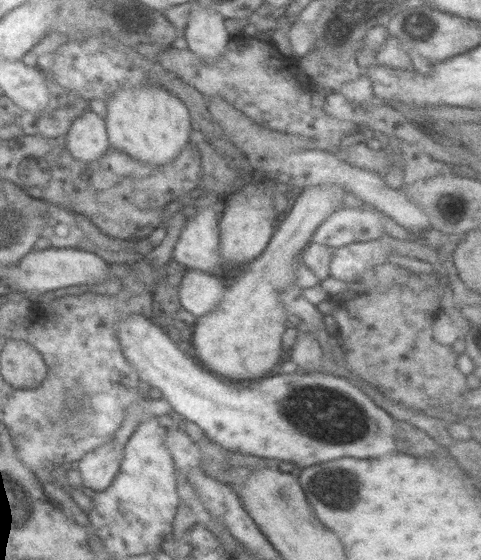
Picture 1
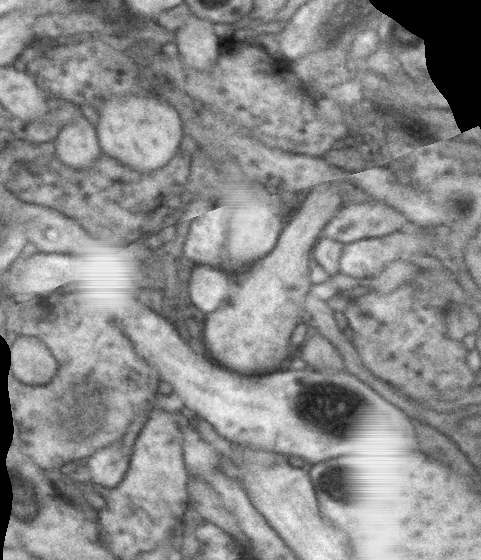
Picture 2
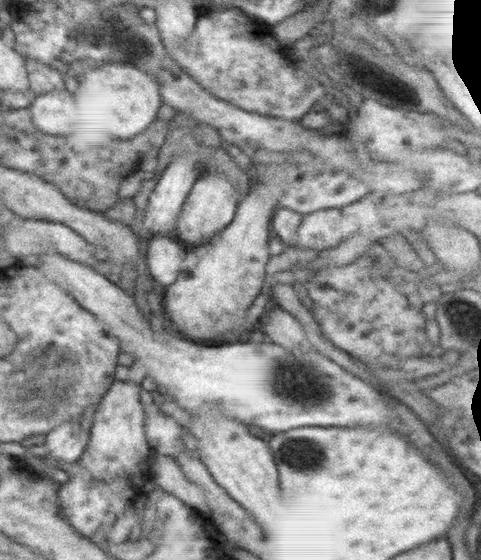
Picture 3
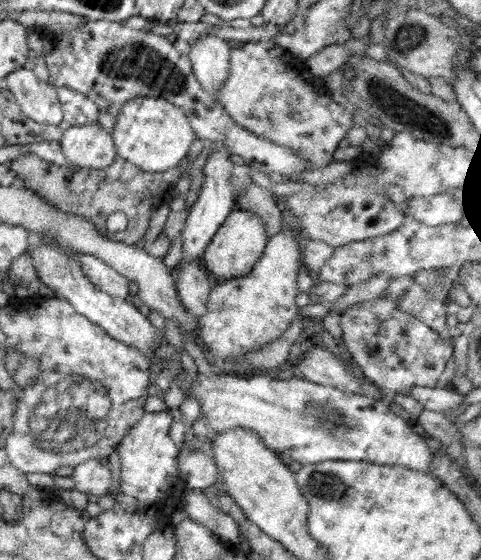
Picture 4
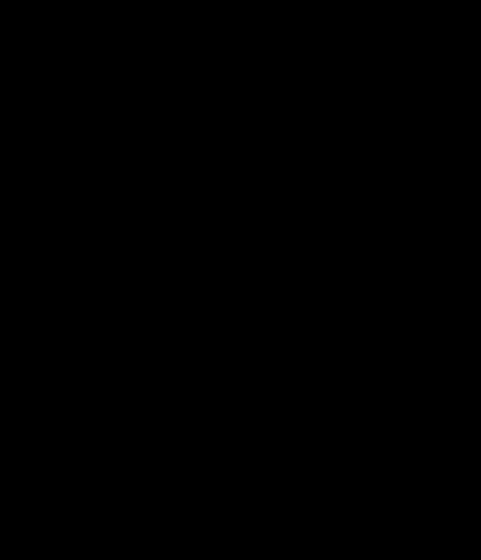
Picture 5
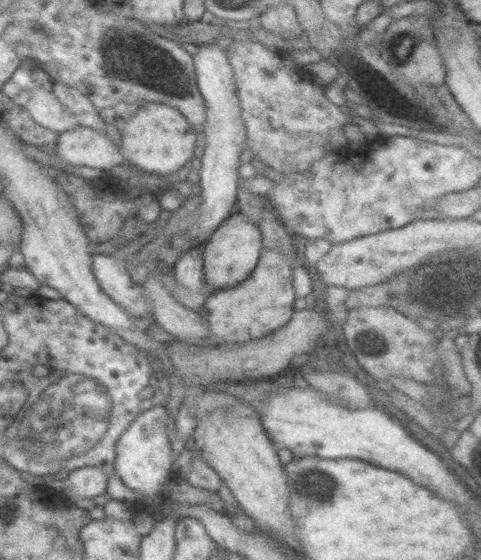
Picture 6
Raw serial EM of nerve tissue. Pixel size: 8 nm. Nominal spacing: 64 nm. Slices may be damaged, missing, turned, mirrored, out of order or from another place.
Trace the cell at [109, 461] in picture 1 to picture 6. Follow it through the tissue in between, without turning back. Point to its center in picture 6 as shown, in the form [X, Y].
[89, 483]

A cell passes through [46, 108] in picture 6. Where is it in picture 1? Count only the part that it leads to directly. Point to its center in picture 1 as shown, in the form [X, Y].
[24, 85]

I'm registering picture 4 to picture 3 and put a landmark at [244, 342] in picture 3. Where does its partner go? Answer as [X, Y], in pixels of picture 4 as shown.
[274, 375]

